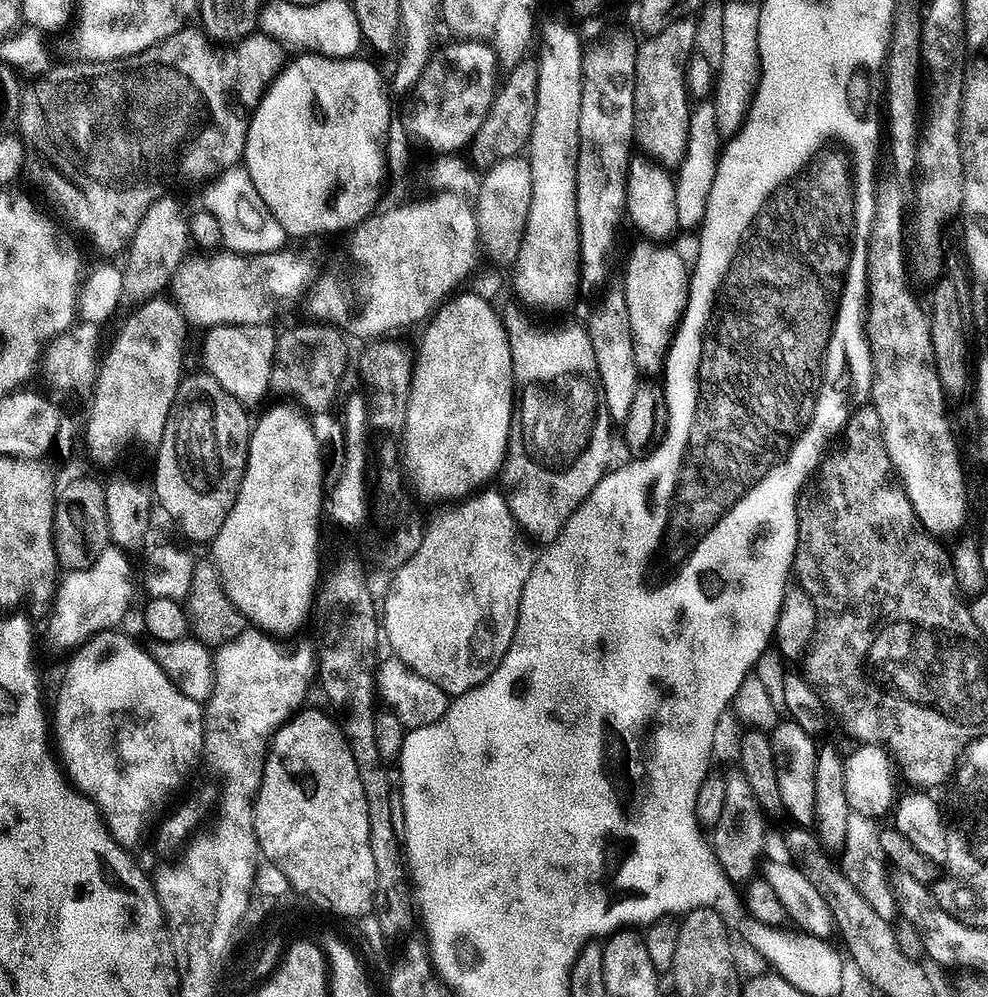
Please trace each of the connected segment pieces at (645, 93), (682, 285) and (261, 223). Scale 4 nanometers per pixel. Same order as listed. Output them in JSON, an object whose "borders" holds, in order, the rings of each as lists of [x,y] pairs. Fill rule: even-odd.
{"borders":[[[[685,18],[678,22],[670,22],[666,30],[651,33],[640,44],[640,49],[635,49],[636,57],[636,85],[634,86],[634,137],[635,143],[645,155],[657,160],[669,170],[679,168],[686,148],[686,134],[688,133],[688,114],[690,111],[690,97],[685,84],[685,72],[688,68],[688,59],[694,46],[697,21]]],[[[640,242],[628,252],[628,261],[624,264],[624,289],[622,295],[626,302],[628,321],[630,322],[630,334],[634,342],[634,362],[638,362],[638,370],[641,374],[648,372],[663,373],[664,359],[668,356],[668,345],[684,314],[684,307],[688,301],[688,282],[690,279],[690,268],[684,260],[669,245],[664,242]]],[[[243,166],[223,169],[212,182],[204,192],[202,208],[218,220],[222,244],[227,251],[249,257],[278,252],[285,247],[286,237],[282,226],[278,226],[278,218],[270,214],[266,202],[262,202],[258,190],[254,190],[254,182],[250,182],[250,174]]]]}

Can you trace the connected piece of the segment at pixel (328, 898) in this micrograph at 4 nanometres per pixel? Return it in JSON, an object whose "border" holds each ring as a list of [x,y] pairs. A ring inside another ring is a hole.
{"border":[[[308,706],[289,716],[272,733],[264,753],[264,773],[256,791],[256,805],[252,808],[254,831],[260,832],[261,853],[276,860],[276,865],[292,876],[294,890],[316,896],[334,906],[338,914],[354,914],[364,912],[368,900],[372,900],[372,876],[376,871],[374,850],[370,850],[370,814],[354,754],[350,754],[339,723],[329,716]]]}

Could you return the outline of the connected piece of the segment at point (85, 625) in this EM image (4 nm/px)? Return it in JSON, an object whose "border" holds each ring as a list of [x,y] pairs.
{"border":[[[110,546],[98,554],[94,566],[81,572],[68,572],[59,581],[51,601],[52,617],[48,620],[48,632],[60,648],[75,649],[100,632],[121,627],[124,615],[132,604],[132,595],[138,592],[138,584],[132,581],[132,564],[125,549]]]}

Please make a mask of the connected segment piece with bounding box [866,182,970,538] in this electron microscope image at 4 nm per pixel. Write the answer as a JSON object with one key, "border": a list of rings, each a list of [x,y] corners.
{"border":[[[892,182],[881,187],[877,193],[876,200],[876,221],[872,223],[872,241],[868,248],[868,303],[866,305],[866,331],[868,334],[868,345],[872,350],[872,394],[870,397],[871,407],[875,408],[878,418],[884,427],[884,445],[890,454],[892,462],[892,471],[896,473],[900,485],[904,488],[905,494],[910,498],[910,506],[914,506],[914,514],[918,514],[918,518],[922,522],[922,526],[931,536],[937,538],[945,538],[944,536],[952,536],[964,523],[968,520],[968,512],[970,513],[969,498],[967,492],[967,482],[965,480],[964,463],[960,459],[960,450],[957,444],[957,433],[954,431],[953,421],[948,420],[948,408],[944,405],[946,401],[946,393],[942,382],[938,378],[938,370],[936,369],[936,359],[934,358],[934,342],[932,341],[932,322],[929,313],[922,305],[916,301],[916,296],[912,293],[912,288],[908,285],[908,264],[904,261],[904,200],[906,193],[902,189],[897,188]]]}

